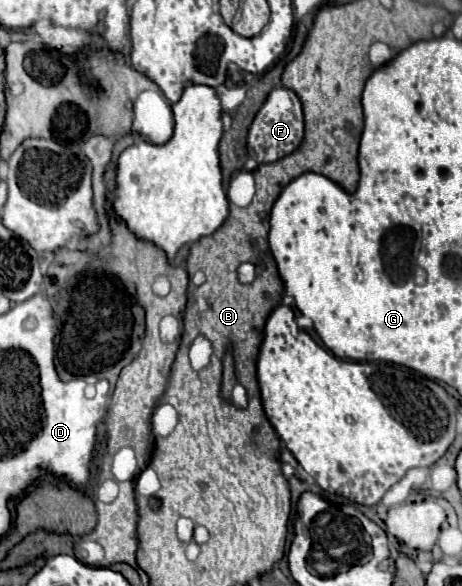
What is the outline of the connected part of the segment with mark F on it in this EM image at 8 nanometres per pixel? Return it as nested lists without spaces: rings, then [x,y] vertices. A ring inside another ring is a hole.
[[[283,86],[273,88],[249,128],[247,154],[251,158],[255,158],[259,164],[275,162],[275,160],[291,154],[301,144],[301,140],[303,140],[303,112],[301,112],[301,102],[299,102],[297,94]]]

